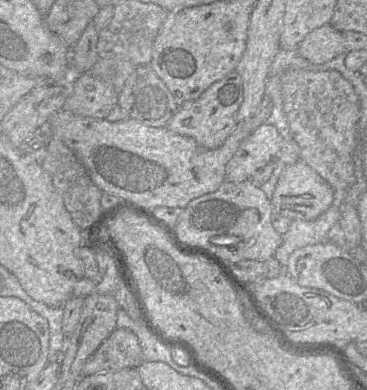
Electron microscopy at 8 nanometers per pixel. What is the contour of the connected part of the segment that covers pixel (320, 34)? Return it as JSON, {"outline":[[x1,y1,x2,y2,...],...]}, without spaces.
{"outline":[[328,24,306,35,297,52,311,64,323,65,345,52,344,42,343,33]]}

